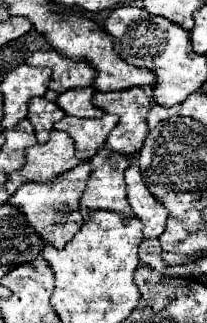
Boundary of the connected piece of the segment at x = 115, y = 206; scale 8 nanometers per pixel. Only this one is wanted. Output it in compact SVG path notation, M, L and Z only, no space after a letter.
M103 146L87 162L91 164L91 174L81 194L83 216L87 218L91 210L113 210L121 212L123 216L131 216L133 212L125 198L123 180L123 172L129 166L129 160L121 154L113 154L113 150Z

